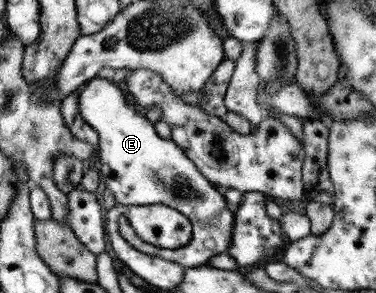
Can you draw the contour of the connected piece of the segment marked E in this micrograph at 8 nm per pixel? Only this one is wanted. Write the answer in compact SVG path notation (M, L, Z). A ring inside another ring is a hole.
M98 75L83 85L79 94L78 110L93 126L99 136L96 165L106 178L106 186L114 194L115 201L124 206L165 204L181 212L193 226L193 237L187 245L172 250L159 250L144 242L122 216L119 228L122 235L140 252L184 265L185 268L208 265L213 256L229 252L233 237L235 214L228 206L221 190L199 171L199 167L185 149L172 139L160 138L156 129L144 116L128 106L122 98L122 90L109 79Z

